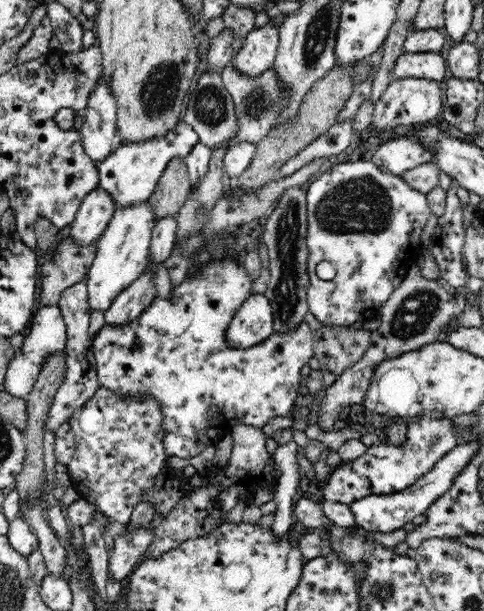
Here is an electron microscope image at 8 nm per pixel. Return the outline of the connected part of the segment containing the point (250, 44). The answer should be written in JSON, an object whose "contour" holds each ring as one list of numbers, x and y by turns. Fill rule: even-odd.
{"contour":[[271,22,265,26,255,26,243,39,235,63,241,73,258,75,274,66,276,59,280,28]]}

